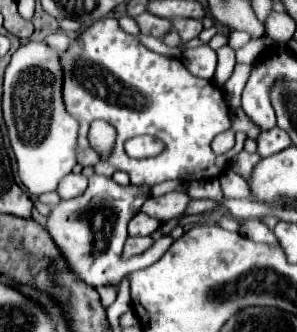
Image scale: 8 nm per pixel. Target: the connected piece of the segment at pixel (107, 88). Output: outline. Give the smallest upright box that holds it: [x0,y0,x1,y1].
[60,18,246,184]

